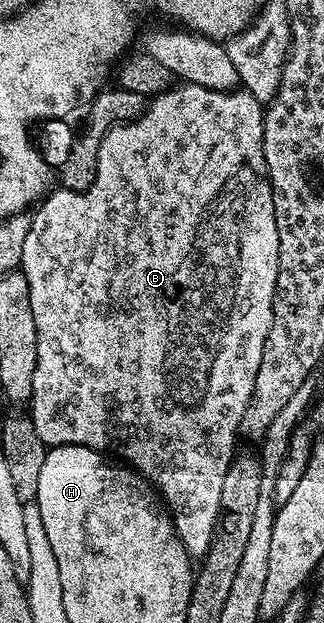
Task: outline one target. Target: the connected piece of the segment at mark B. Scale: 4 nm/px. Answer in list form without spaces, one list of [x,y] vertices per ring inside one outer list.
[[[189,84],[171,85],[163,94],[155,94],[149,99],[145,112],[135,122],[124,122],[106,131],[98,149],[94,179],[86,191],[58,188],[37,203],[28,237],[24,239],[20,269],[28,280],[32,320],[36,320],[36,376],[32,376],[32,396],[28,403],[36,436],[40,436],[48,448],[87,446],[111,455],[119,454],[114,456],[129,463],[158,491],[169,509],[178,539],[194,560],[205,558],[212,544],[214,525],[218,523],[220,512],[220,487],[236,457],[234,433],[239,433],[242,417],[252,400],[256,372],[260,372],[264,344],[274,319],[278,233],[270,173],[266,170],[262,147],[263,117],[263,103],[241,88],[209,90]]]

